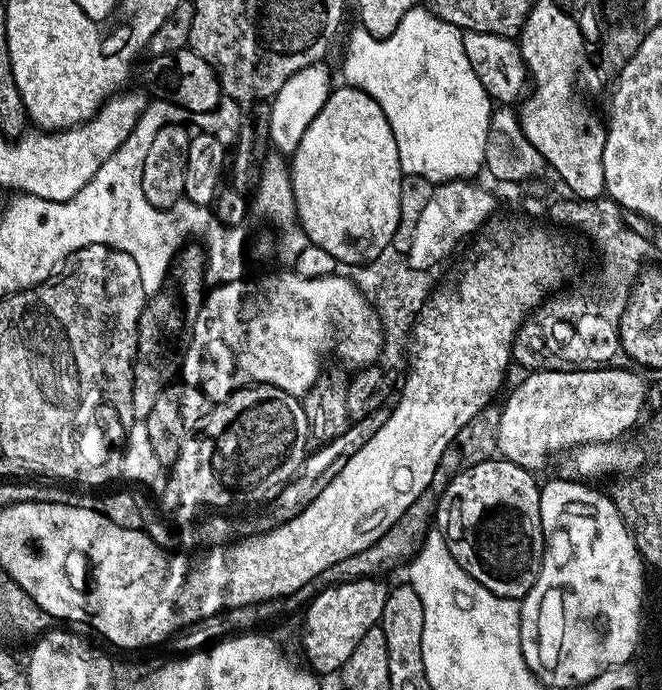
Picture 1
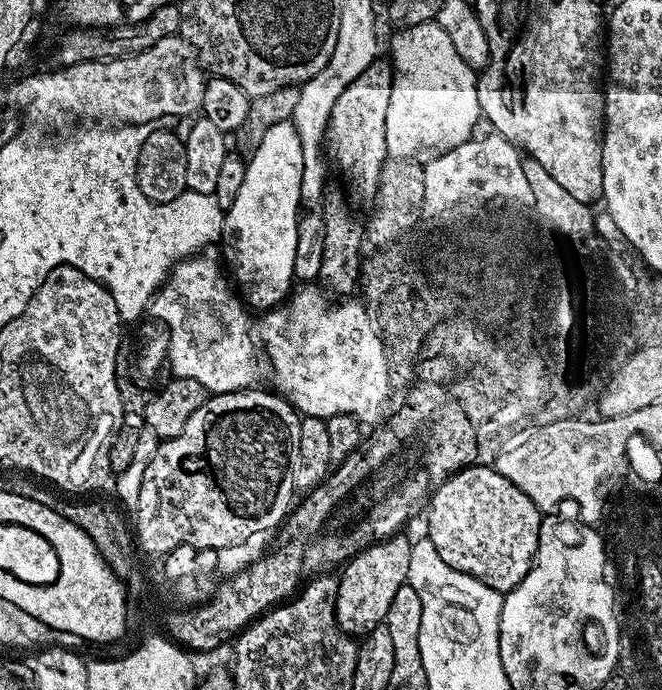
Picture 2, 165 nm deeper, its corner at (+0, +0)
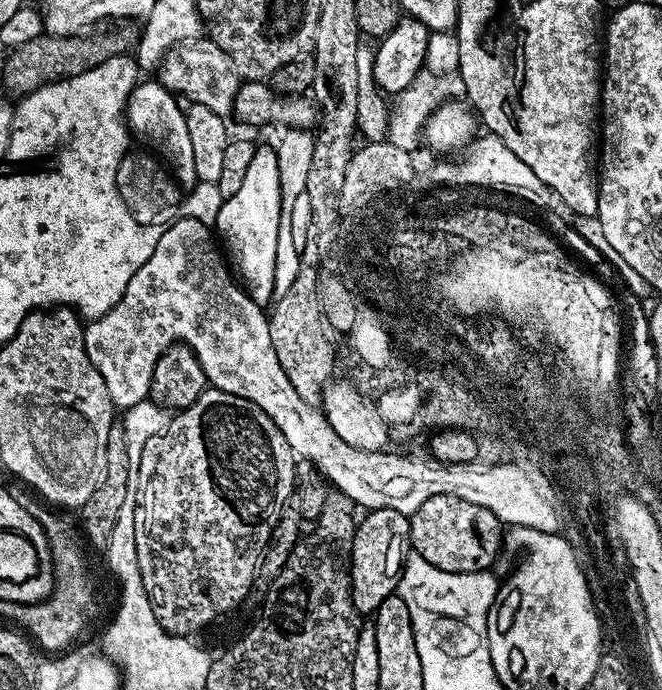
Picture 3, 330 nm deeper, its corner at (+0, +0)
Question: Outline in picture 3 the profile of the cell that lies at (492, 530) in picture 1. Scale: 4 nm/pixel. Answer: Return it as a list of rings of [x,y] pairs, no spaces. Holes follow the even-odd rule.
[[[453,496],[426,498],[408,526],[410,548],[415,555],[426,558],[430,566],[447,572],[482,572],[491,569],[500,552],[502,525],[486,506],[474,506]]]

